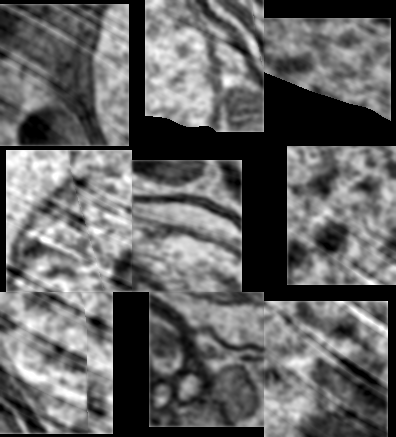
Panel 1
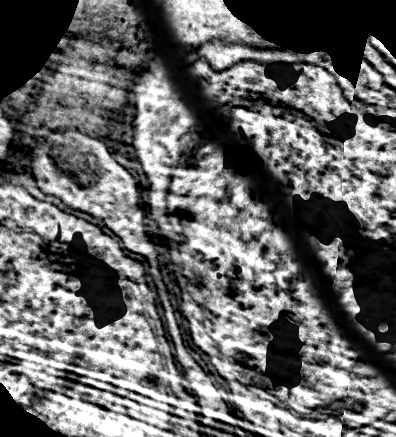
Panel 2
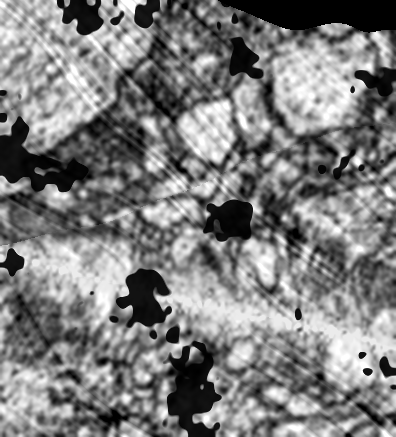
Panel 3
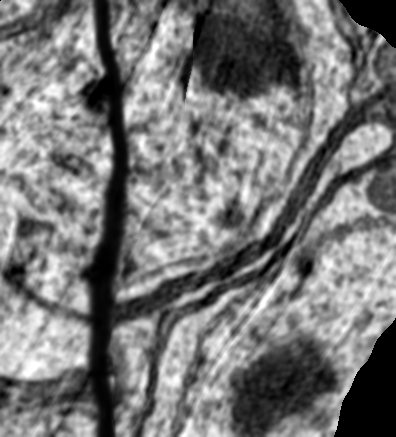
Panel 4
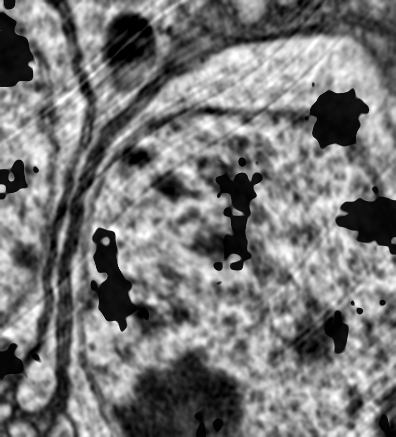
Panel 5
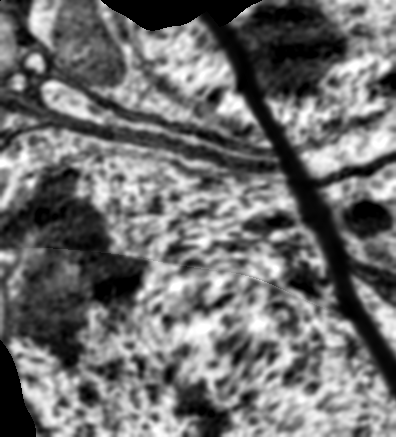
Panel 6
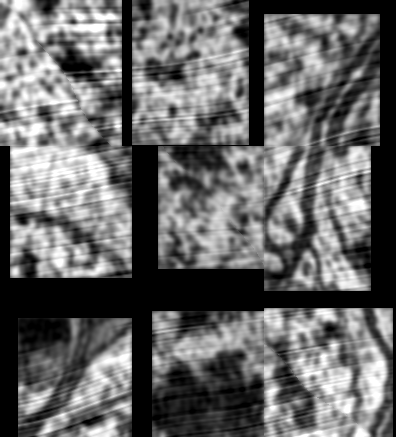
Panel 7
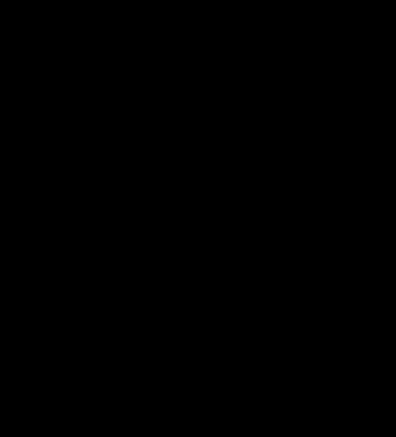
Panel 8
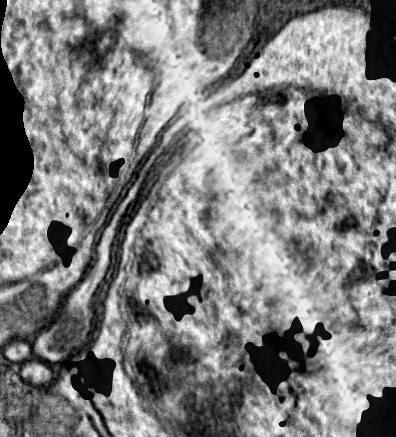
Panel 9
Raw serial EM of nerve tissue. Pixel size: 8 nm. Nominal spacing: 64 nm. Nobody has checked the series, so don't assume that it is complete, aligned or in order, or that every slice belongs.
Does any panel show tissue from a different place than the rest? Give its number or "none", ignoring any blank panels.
3

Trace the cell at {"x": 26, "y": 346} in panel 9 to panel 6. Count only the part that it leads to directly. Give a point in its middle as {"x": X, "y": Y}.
{"x": 35, "y": 64}

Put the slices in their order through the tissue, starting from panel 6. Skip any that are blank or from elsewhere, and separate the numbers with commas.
6, 4, 5, 7, 1, 9, 2

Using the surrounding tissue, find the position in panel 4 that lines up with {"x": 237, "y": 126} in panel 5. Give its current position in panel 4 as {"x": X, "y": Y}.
{"x": 82, "y": 294}

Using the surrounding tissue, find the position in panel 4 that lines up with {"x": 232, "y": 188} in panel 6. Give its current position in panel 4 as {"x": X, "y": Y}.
{"x": 215, "y": 228}

